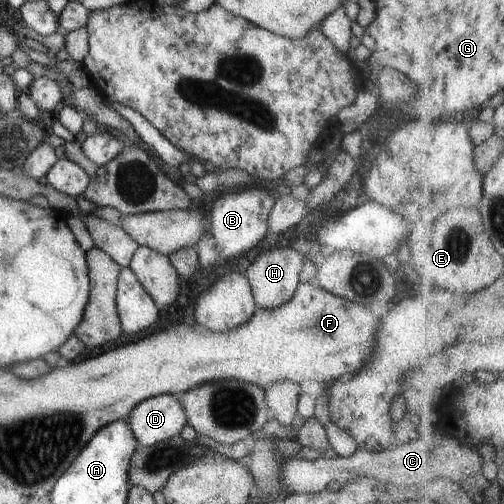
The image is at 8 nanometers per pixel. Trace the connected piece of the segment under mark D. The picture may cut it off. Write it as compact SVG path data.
M160 394L133 406L125 420L139 445L148 447L181 432L187 422L180 398L181 394Z

